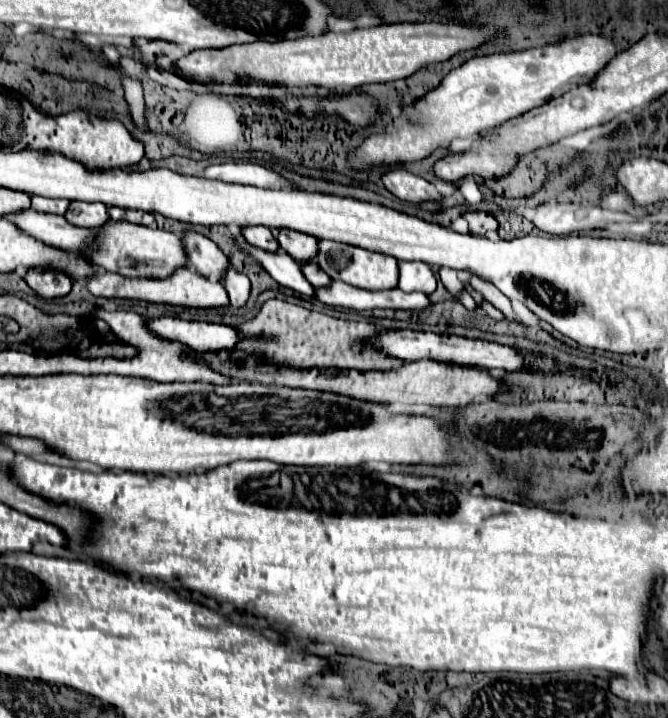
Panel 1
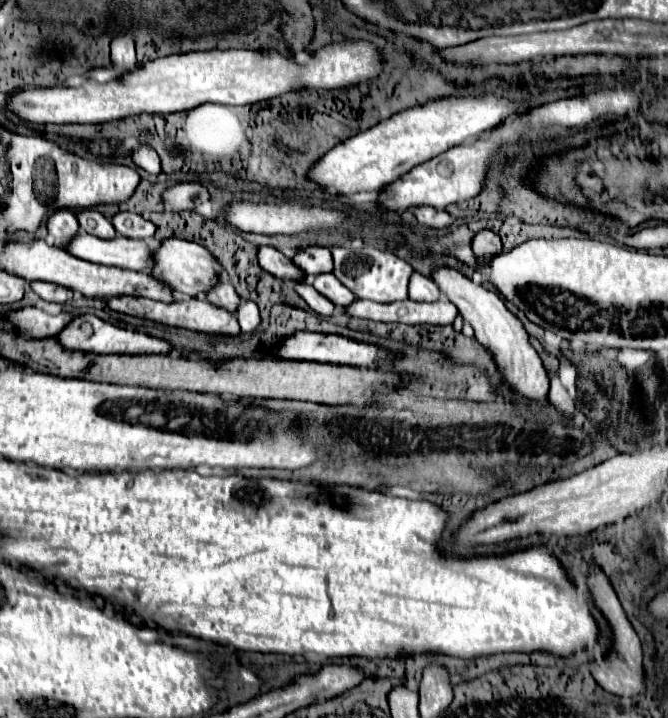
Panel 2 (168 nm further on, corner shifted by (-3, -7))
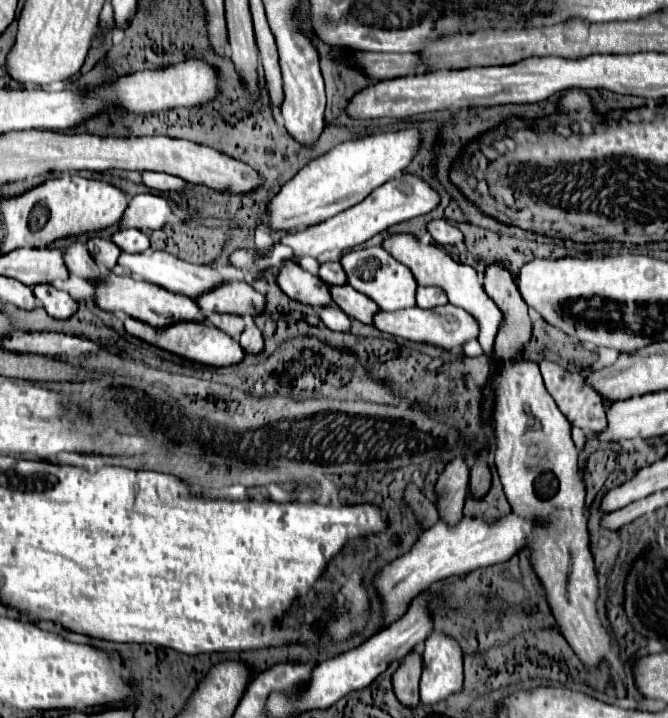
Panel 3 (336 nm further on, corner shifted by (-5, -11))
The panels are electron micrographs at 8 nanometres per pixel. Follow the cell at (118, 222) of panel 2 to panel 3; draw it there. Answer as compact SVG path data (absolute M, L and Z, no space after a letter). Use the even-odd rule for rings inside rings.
M121 229L113 233L113 243L117 243L117 247L121 251L147 251L149 249L149 239L143 231L139 229Z

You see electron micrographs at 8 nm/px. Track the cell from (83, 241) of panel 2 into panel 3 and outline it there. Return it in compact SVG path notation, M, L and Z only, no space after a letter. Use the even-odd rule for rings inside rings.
M147 251L147 253L133 253L133 255L121 253L119 265L129 267L131 273L143 281L157 283L159 287L165 287L167 291L189 295L191 299L197 299L197 295L201 295L201 291L207 291L207 287L213 287L213 283L221 283L221 279L225 279L219 271L215 271L209 265L193 265L193 263L181 261L165 251Z

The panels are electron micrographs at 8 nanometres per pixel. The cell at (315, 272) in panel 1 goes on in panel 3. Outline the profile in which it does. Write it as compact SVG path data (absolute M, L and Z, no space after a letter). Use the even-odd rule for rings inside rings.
M349 285L331 287L331 297L333 297L335 305L339 305L349 317L353 317L365 325L373 325L373 315L377 315L377 311L381 311L381 307L373 299L355 291Z

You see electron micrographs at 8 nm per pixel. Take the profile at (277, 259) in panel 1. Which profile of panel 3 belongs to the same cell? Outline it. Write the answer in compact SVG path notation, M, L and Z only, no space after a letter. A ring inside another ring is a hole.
M329 305L329 307L323 307L321 311L319 311L319 315L321 315L321 319L323 319L323 323L331 329L331 331L349 331L349 327L351 327L351 319L335 305Z

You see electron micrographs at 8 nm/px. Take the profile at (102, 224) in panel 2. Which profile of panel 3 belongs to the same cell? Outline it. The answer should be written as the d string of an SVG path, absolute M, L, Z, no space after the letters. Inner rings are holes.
M91 237L87 241L87 247L89 247L89 253L93 255L93 259L97 259L97 263L101 263L109 271L115 267L117 257L121 253L119 247L113 241L105 241L105 239L99 239L99 237Z

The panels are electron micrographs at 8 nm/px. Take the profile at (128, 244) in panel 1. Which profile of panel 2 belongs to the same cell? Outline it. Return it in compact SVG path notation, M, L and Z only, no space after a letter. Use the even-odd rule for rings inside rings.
M169 237L169 239L163 239L161 245L155 249L153 265L151 265L149 273L151 273L151 277L163 281L171 291L179 291L179 293L193 297L193 295L205 293L209 287L213 287L213 283L217 279L215 277L217 269L213 267L213 263L215 263L215 257L203 245L191 243L185 239L177 239L177 237Z

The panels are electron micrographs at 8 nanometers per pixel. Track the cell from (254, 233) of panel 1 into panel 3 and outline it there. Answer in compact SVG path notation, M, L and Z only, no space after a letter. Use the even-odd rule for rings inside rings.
M289 261L283 263L277 283L291 299L299 303L305 303L317 309L333 303L333 299L329 299L329 285L325 281L321 281L319 277L303 271L299 265L293 265Z

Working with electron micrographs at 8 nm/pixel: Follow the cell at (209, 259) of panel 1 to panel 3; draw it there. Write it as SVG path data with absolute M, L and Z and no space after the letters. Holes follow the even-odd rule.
M213 313L207 321L213 327L217 327L217 329L225 331L227 335L231 335L233 339L237 339L241 335L241 331L245 329L245 319L237 317L237 315L219 315L219 313Z

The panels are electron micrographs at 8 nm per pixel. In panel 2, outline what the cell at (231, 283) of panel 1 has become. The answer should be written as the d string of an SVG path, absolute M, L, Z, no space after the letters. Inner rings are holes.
M251 299L243 301L239 307L237 307L237 319L239 319L239 325L241 325L241 331L249 333L253 331L257 325L259 325L259 309L255 303L251 303Z

